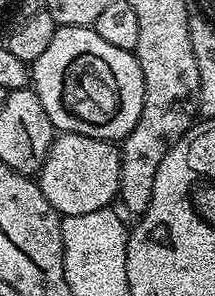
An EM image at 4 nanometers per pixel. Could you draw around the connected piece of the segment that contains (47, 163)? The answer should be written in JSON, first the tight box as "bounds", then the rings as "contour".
{"bounds":[37,131,121,216],"contour":[[[68,131],[56,134],[47,156],[43,158],[43,168],[37,173],[45,201],[49,201],[60,216],[94,213],[102,207],[111,207],[119,194],[120,181],[121,157],[119,147],[112,140]]]}

